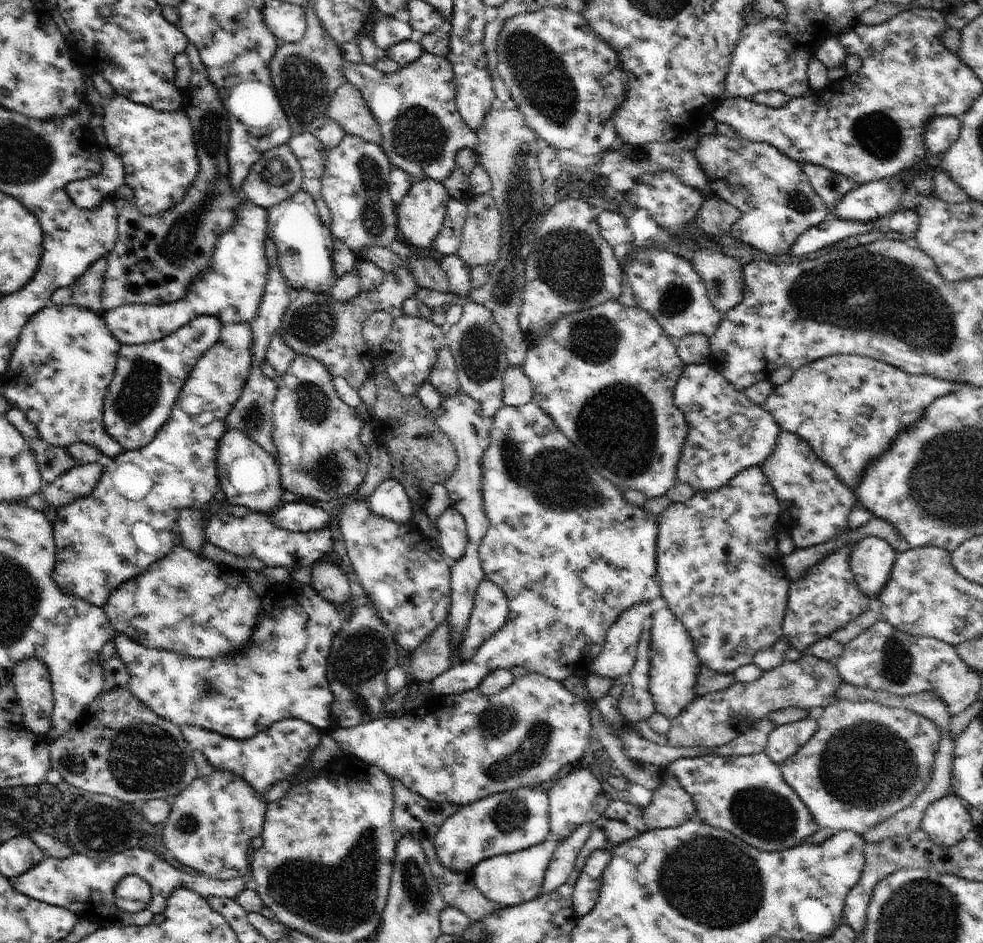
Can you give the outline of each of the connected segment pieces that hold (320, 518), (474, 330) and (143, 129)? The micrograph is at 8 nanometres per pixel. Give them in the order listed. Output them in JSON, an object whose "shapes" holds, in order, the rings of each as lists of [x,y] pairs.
{"shapes":[[[[294,501],[268,515],[268,520],[281,529],[305,533],[329,528],[331,513],[304,501]]],[[[472,301],[463,302],[460,320],[445,334],[447,345],[455,358],[461,391],[476,399],[483,410],[483,417],[490,420],[504,405],[503,378],[510,366],[502,336],[503,330],[496,322],[493,312],[483,304]]],[[[114,94],[104,109],[103,128],[107,138],[106,146],[120,157],[124,165],[125,184],[132,190],[137,209],[143,215],[153,217],[174,208],[186,196],[199,171],[199,158],[189,116],[183,108],[168,112],[159,111],[118,94]]]]}

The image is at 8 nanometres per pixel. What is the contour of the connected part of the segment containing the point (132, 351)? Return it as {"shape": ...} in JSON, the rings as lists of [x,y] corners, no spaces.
{"shape":[[[200,315],[162,340],[139,345],[121,344],[114,378],[104,397],[103,425],[106,432],[120,443],[125,451],[138,450],[154,440],[156,433],[170,418],[171,410],[188,375],[200,357],[218,340],[222,327],[216,316]]]}

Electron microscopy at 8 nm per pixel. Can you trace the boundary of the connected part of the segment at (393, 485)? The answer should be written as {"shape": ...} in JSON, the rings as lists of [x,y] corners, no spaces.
{"shape":[[[392,477],[382,481],[367,498],[368,506],[375,515],[405,523],[412,520],[413,508],[404,485]]]}

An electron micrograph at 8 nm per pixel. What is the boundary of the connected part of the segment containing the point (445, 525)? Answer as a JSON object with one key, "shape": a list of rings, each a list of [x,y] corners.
{"shape":[[[446,509],[436,522],[440,552],[451,563],[459,561],[467,547],[467,526],[456,509]]]}

